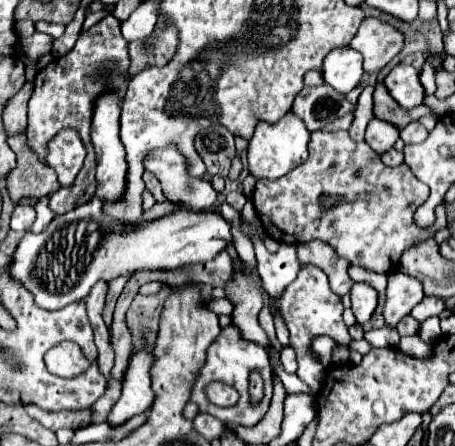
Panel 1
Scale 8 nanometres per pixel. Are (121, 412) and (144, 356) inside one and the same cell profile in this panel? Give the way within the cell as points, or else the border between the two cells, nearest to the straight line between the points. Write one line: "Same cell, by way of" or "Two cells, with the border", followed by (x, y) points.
Same cell, by way of (136, 386)

